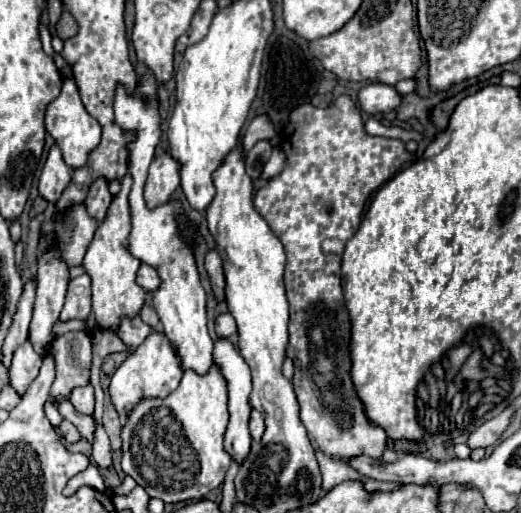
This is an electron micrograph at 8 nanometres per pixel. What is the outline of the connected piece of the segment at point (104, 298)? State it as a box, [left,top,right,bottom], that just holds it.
[84,176,146,330]

